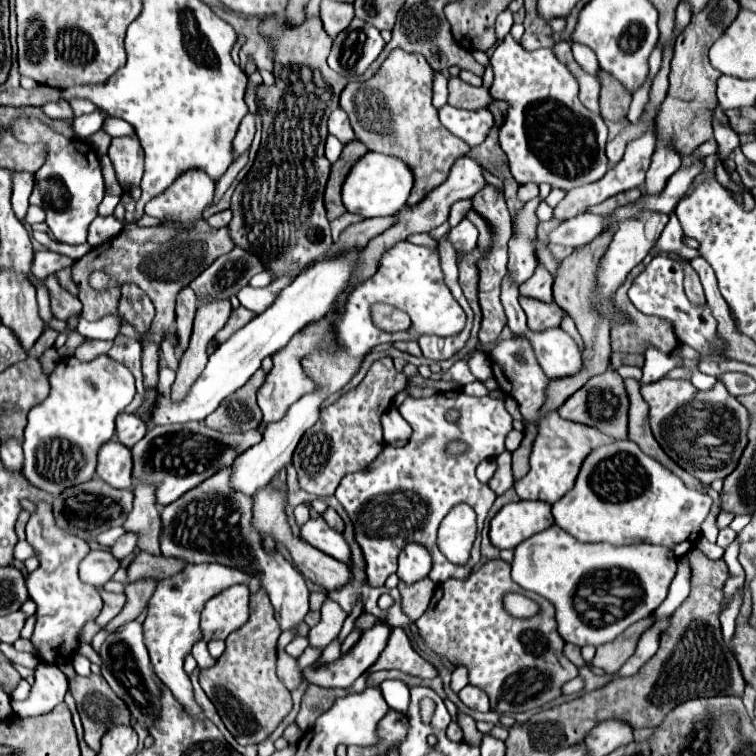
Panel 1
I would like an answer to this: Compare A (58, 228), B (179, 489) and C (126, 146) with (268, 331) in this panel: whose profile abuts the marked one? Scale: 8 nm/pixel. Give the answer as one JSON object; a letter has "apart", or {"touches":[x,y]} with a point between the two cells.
{"A":"apart","B":{"touches":[176,423]},"C":"apart"}

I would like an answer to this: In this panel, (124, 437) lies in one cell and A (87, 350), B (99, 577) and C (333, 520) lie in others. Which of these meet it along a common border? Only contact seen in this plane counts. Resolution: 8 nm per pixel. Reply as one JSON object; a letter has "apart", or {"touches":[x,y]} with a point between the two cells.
{"A":"apart","B":"apart","C":"apart"}

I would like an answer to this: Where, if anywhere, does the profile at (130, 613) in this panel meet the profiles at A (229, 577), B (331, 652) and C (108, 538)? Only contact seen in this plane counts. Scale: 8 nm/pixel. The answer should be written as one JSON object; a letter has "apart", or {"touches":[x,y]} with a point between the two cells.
{"A":{"touches":[151,595]},"B":"apart","C":"apart"}

